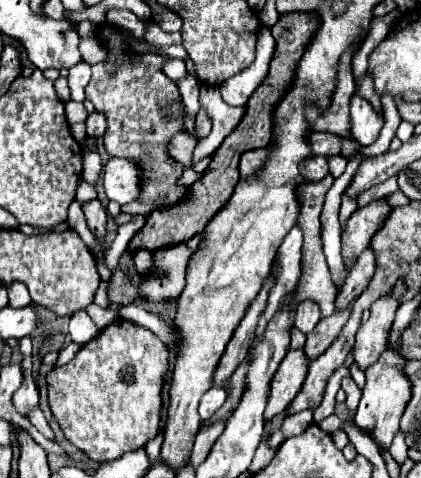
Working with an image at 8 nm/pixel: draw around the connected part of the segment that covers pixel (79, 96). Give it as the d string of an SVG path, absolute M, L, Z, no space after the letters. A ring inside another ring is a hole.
M78 63L70 69L68 73L68 87L72 93L72 99L82 103L84 101L84 87L90 81L90 65L88 63Z

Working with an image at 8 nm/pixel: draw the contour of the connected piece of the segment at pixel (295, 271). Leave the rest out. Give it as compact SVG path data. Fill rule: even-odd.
M294 227L284 243L278 249L278 259L280 259L280 271L276 275L276 281L270 297L268 297L268 307L264 311L264 317L260 317L258 329L256 329L256 339L260 337L260 333L264 333L264 327L268 323L268 319L272 319L276 315L276 311L280 309L280 299L292 291L296 286L300 277L300 261L302 261L302 227Z

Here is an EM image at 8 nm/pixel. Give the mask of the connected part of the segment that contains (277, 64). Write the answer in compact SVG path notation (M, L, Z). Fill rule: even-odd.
M312 11L312 13L288 13L282 15L278 19L278 23L270 29L274 39L276 39L276 53L274 59L270 63L270 73L266 77L266 81L254 91L254 95L248 101L248 109L246 115L242 117L240 125L234 129L232 135L228 135L228 139L224 139L224 143L220 145L220 149L212 155L212 161L208 165L208 169L204 171L204 175L190 185L188 189L188 197L182 203L176 203L172 207L162 207L156 209L148 215L148 221L144 225L144 229L130 241L130 251L132 249L148 249L148 251L156 251L160 247L168 247L168 245L176 245L182 241L188 241L194 233L200 233L206 223L212 219L212 215L216 215L216 211L230 199L240 175L238 175L238 159L244 151L248 149L258 149L258 147L268 147L270 143L270 135L272 135L272 113L274 113L274 105L280 101L280 97L284 95L284 91L290 87L292 79L294 79L294 71L298 61L304 55L306 45L310 43L314 31L320 25L320 17Z

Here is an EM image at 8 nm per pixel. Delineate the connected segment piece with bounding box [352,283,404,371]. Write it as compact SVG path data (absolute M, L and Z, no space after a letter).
M404 283L396 285L396 291L392 295L386 295L384 299L376 301L370 311L370 319L360 325L360 331L356 333L356 345L354 345L354 363L366 371L370 365L374 365L380 357L380 353L386 349L390 327L394 323L394 313L398 309L400 295L404 295Z

